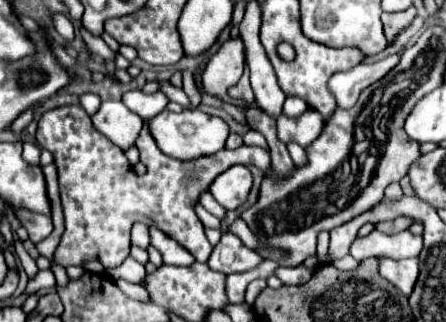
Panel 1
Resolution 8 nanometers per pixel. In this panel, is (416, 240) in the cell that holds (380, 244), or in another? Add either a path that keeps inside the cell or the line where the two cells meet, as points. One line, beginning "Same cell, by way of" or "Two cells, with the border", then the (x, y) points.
Same cell, by way of (398, 246)

